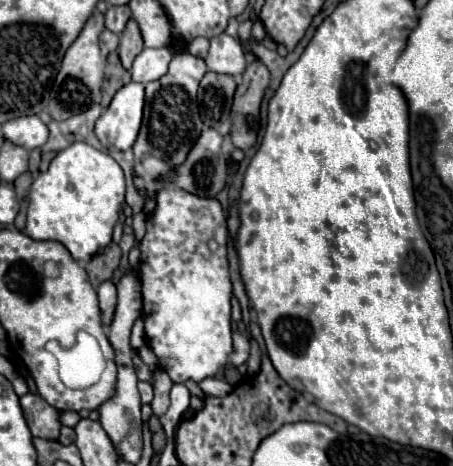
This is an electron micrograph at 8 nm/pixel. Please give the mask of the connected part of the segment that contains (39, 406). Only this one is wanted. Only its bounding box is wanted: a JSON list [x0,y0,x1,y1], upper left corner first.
[21,392,59,440]

